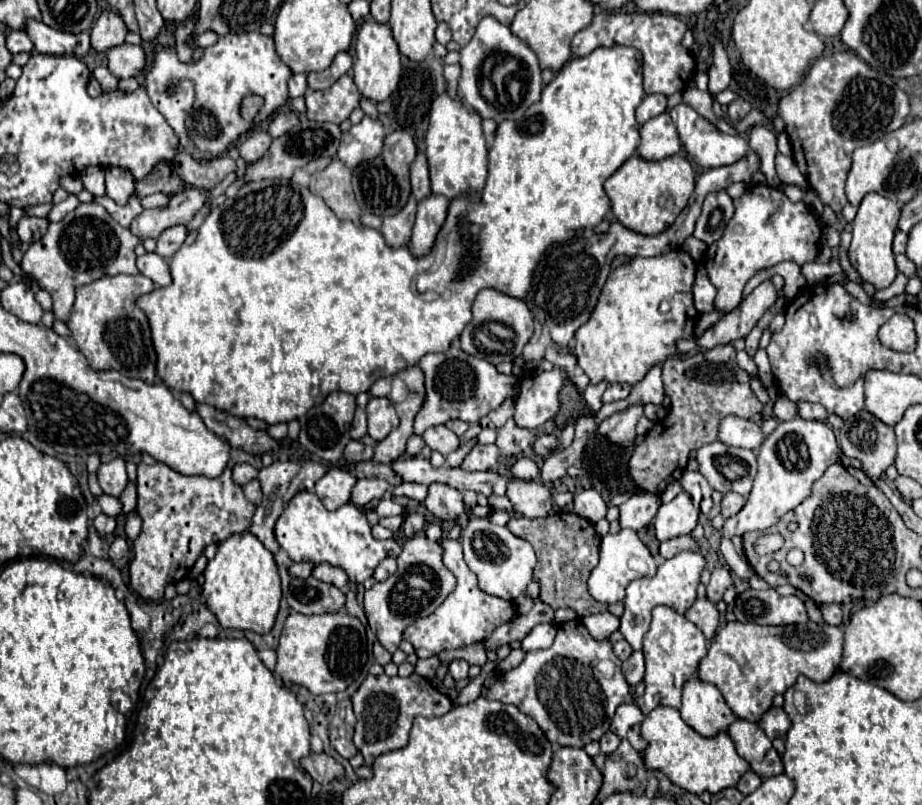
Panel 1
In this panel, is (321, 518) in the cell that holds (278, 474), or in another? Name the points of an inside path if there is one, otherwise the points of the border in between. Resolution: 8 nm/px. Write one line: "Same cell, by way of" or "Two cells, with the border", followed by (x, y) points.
Two cells, with the border (280, 548), (274, 532), (277, 519), (281, 517), (285, 507), (297, 493), (306, 490), (314, 492)

